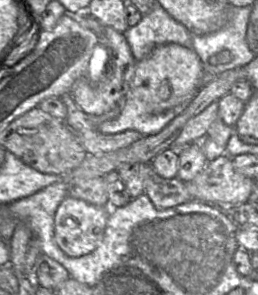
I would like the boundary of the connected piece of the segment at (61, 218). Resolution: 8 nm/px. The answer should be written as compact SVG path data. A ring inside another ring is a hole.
M65 197L54 220L55 241L59 248L70 257L91 253L104 235L109 212L109 207Z

